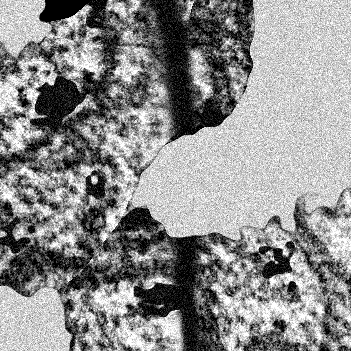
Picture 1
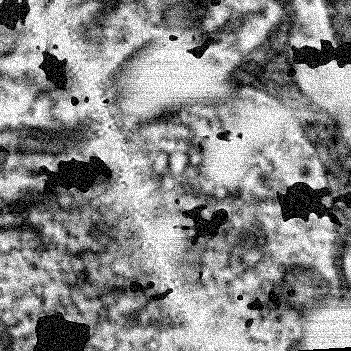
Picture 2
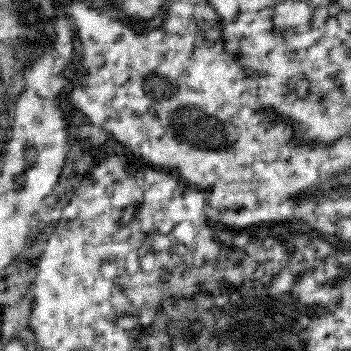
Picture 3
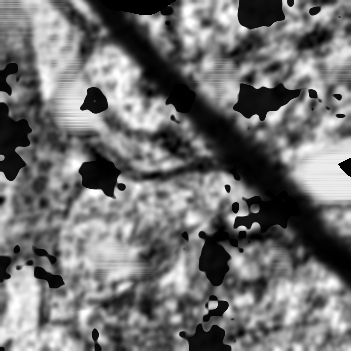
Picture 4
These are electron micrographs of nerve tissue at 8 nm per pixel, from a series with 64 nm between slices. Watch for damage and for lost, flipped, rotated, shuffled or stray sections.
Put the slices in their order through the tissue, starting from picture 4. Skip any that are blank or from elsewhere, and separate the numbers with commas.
4, 2, 3, 1

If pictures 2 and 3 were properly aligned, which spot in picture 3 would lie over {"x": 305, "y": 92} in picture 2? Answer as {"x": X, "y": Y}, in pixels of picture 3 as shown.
{"x": 48, "y": 182}

